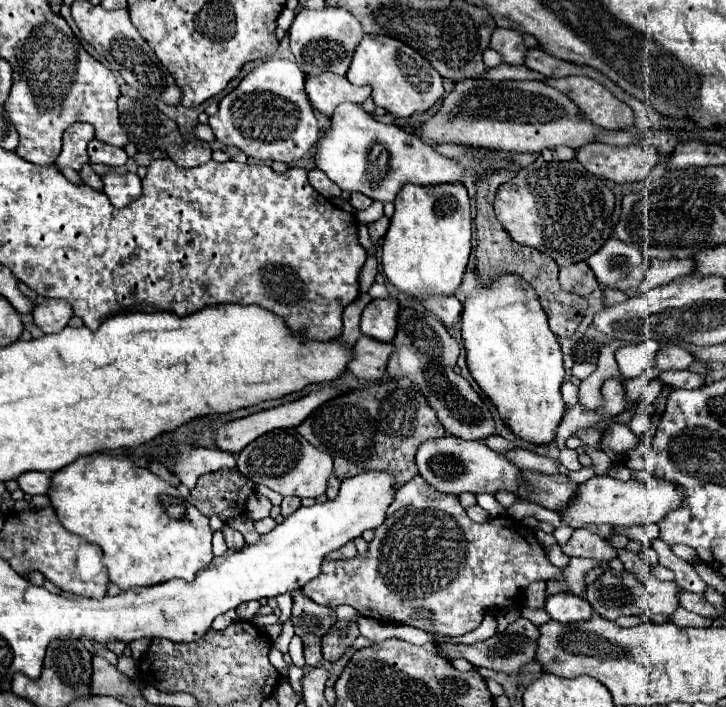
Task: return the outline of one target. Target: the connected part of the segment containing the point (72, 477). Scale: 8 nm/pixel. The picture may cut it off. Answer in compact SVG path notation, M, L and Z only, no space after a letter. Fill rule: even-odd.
M92 454L78 458L74 464L68 464L66 468L52 474L48 498L60 524L68 532L78 534L102 548L110 582L118 584L122 590L134 586L154 586L172 578L190 582L196 572L208 566L214 558L208 518L200 514L190 502L186 502L186 498L182 498L180 492L166 480L158 478L148 468L136 466L124 456Z

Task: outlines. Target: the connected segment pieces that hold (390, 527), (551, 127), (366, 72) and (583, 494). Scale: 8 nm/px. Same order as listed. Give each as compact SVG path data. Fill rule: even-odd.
M414 476L410 482L406 482L398 492L396 492L396 500L390 504L388 508L388 514L386 514L386 520L382 526L378 526L374 530L374 540L370 542L370 548L364 556L356 556L352 560L324 560L322 564L322 572L318 578L310 580L302 592L314 600L316 604L322 604L322 606L330 606L330 608L336 608L340 604L348 604L352 608L356 608L362 616L368 616L368 618L376 618L376 614L382 618L382 620L390 620L390 622L400 622L400 624L410 624L414 628L420 628L420 630L426 630L426 632L440 632L444 636L462 636L466 632L472 632L474 628L480 626L480 622L484 620L484 614L486 614L486 608L510 608L510 606L518 606L518 596L522 590L526 590L532 582L536 580L560 580L562 574L560 574L560 568L552 566L544 548L538 544L532 528L520 524L518 520L510 518L510 516L498 516L498 518L492 518L484 524L478 524L478 522L472 522L466 514L466 510L462 508L462 504L458 502L458 496L454 494L444 494L444 492L438 492L436 488L432 488L428 482L424 482L422 476ZM416 608L422 608L422 610L428 610L432 614L432 620L424 620L420 616L416 616Z
M476 78L460 80L454 92L444 96L442 108L430 116L422 128L418 128L418 134L434 142L540 154L542 150L556 146L570 146L576 150L594 142L598 130L598 126L578 116L578 108L568 96L556 92L544 82L488 82Z
M366 34L362 38L346 78L356 86L372 86L374 104L382 106L398 118L408 118L414 112L426 112L444 94L442 76L432 68L432 64L428 64L428 60L424 60L404 42L378 34Z
M594 476L578 484L576 496L558 514L562 522L572 528L586 528L588 524L610 524L610 526L650 524L660 522L668 514L668 510L676 508L680 496L682 492L676 484L660 478L648 478L646 482L634 482L634 480L622 482L610 476Z

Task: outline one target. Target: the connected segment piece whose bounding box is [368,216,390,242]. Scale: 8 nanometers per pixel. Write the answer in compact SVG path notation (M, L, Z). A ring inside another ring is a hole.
M382 216L382 218L378 218L376 222L372 222L372 224L368 226L370 236L372 236L372 242L378 242L380 236L386 234L386 230L388 230L388 222L390 222L390 220L388 220L386 216Z

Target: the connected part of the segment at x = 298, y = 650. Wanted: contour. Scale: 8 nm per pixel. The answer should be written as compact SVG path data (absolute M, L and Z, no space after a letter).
M294 636L292 638L292 642L290 642L290 648L288 648L288 654L290 654L290 658L292 658L292 662L296 664L296 666L300 666L300 668L304 668L304 656L302 656L302 640L298 638L298 636Z

